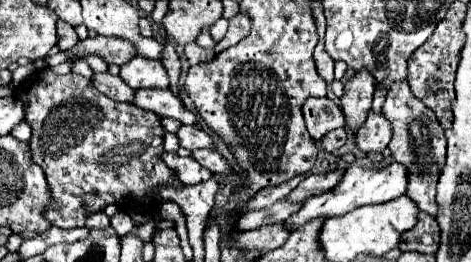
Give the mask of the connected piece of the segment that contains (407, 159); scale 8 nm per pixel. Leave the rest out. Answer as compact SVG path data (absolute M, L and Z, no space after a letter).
M406 81L392 85L392 89L386 95L382 115L390 121L392 131L394 131L394 137L388 145L388 149L392 151L392 159L396 163L404 165L404 169L408 169L406 195L412 197L412 201L416 201L416 205L420 205L420 211L426 211L428 215L436 217L436 209L438 209L436 199L434 199L436 197L436 183L438 183L440 171L446 161L444 129L436 121L436 115L412 95Z

